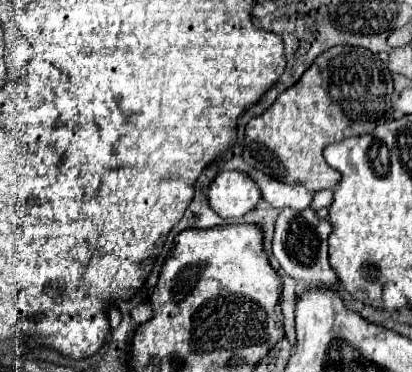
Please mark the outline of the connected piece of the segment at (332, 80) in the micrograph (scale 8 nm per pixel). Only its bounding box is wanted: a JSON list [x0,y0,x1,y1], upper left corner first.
[243,45,393,191]

